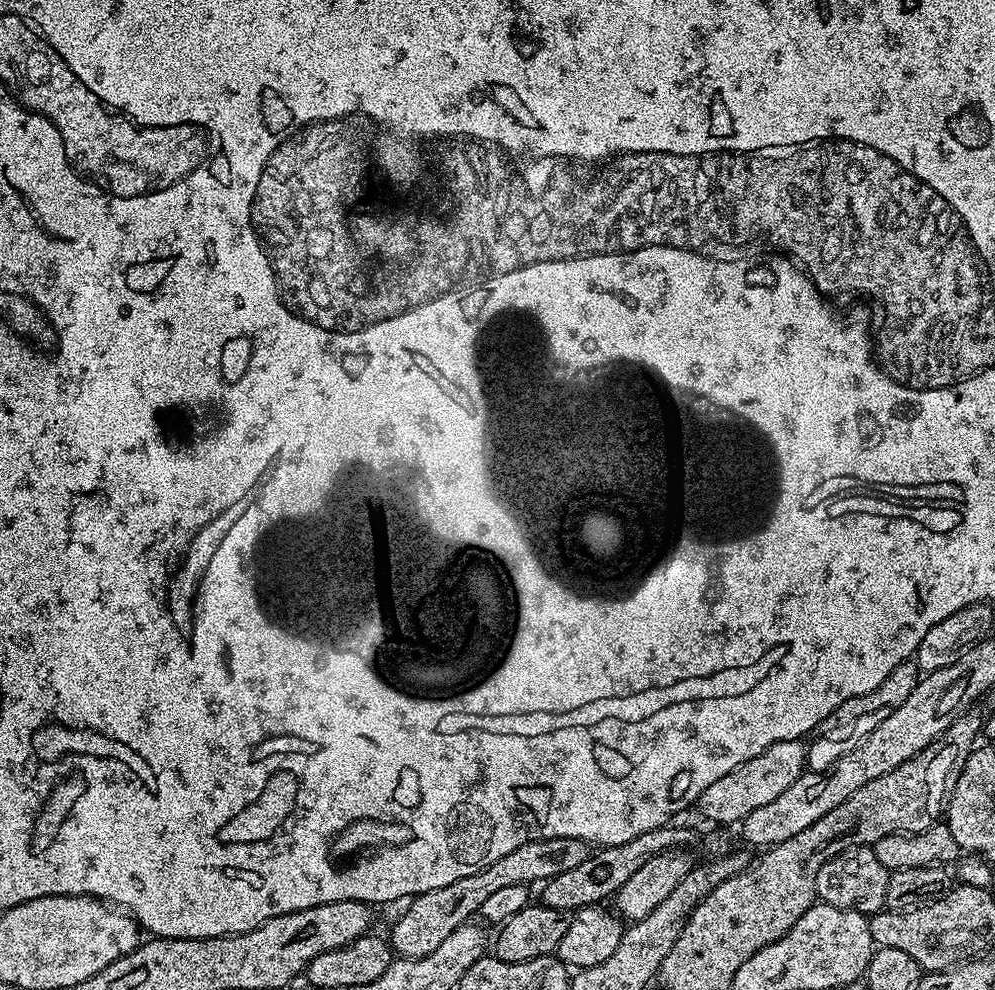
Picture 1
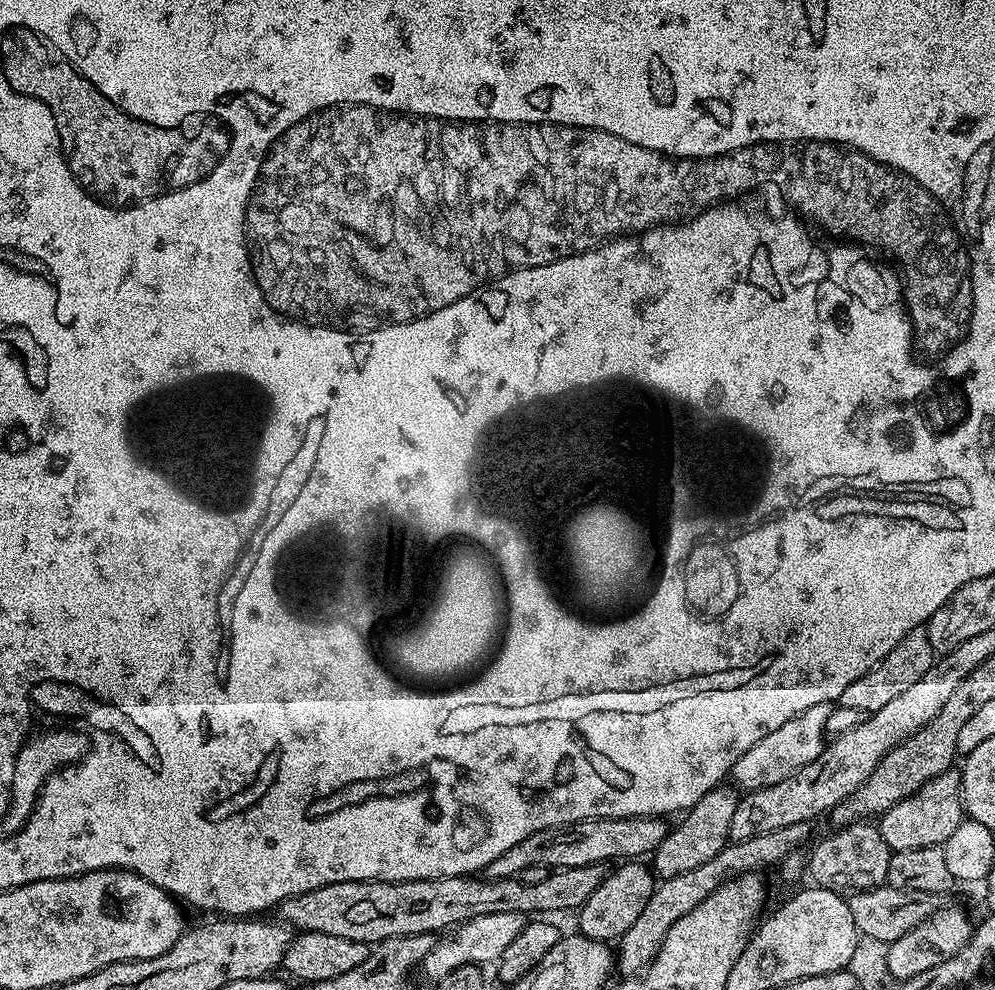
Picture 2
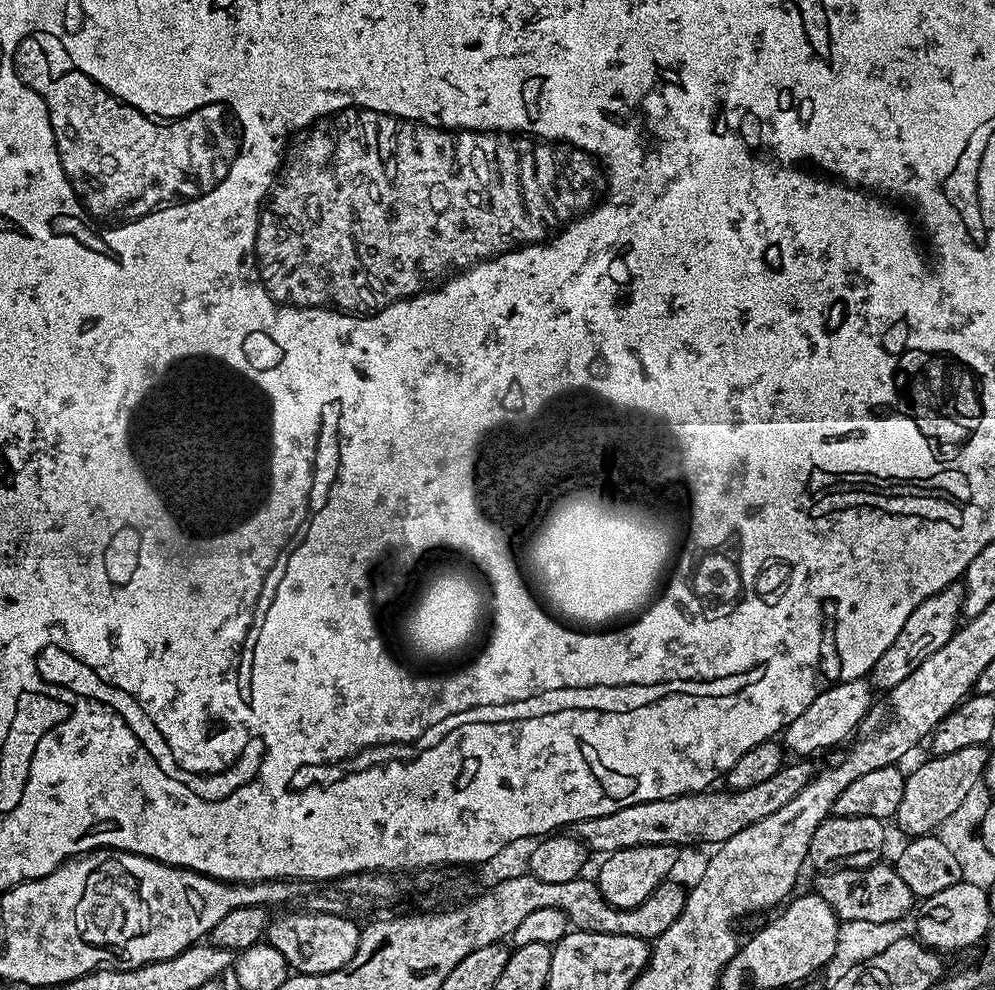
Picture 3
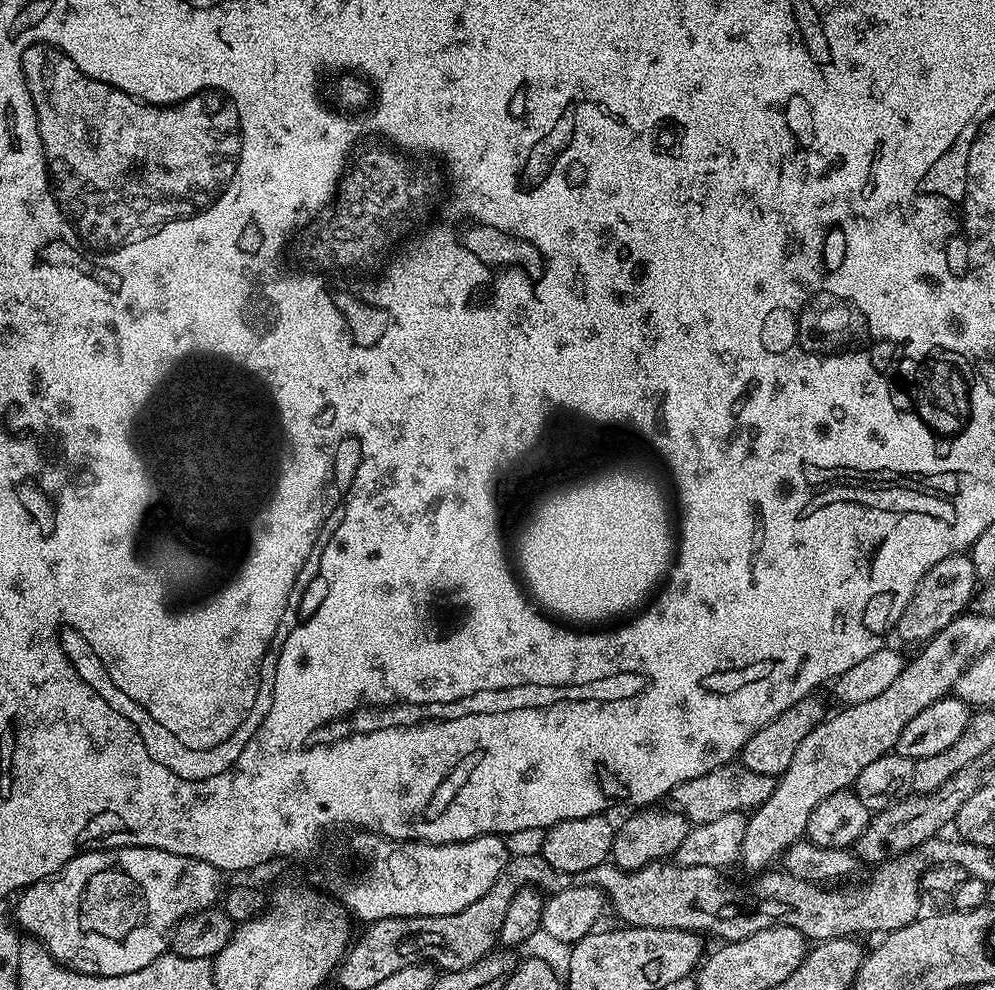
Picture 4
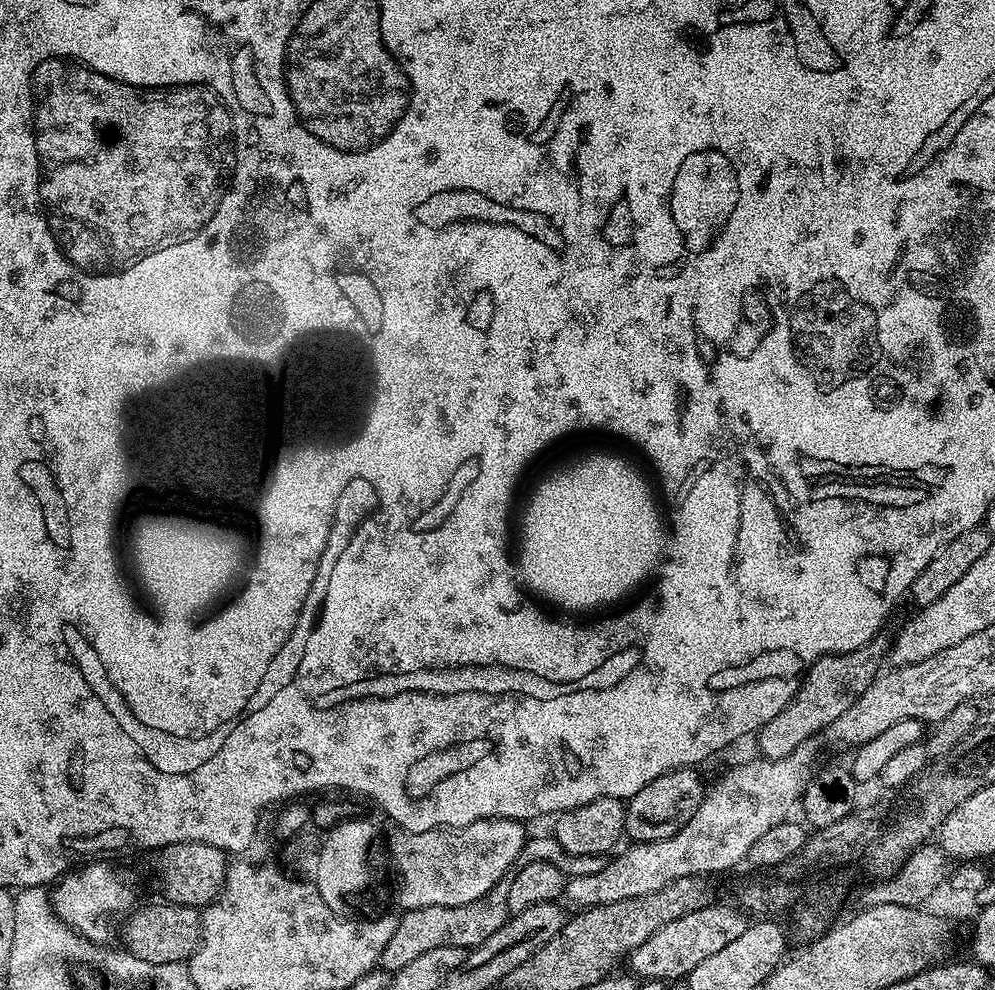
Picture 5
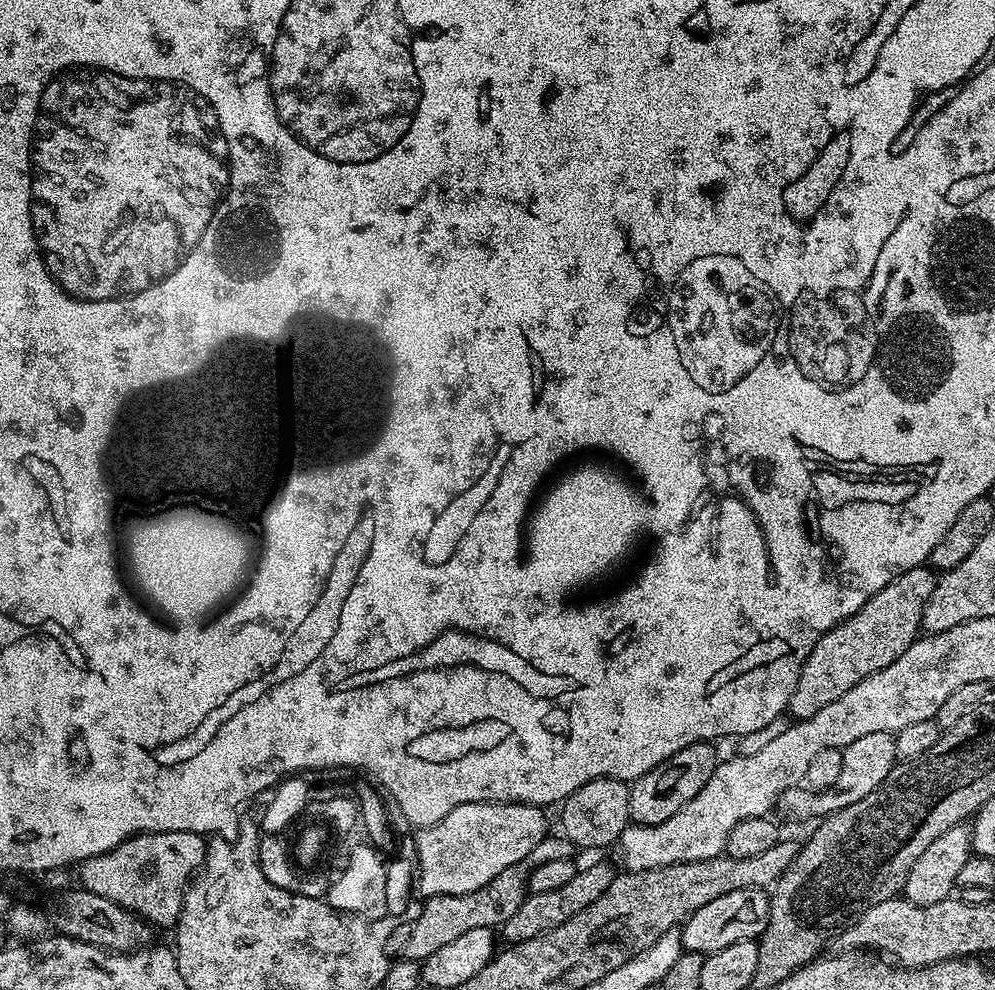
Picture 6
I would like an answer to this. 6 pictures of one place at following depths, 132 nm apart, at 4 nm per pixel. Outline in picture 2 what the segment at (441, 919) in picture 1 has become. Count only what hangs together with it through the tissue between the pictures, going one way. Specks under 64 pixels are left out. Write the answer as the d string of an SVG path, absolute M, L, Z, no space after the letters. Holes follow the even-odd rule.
M623 816L580 820L577 824L564 824L561 828L538 830L530 834L530 838L522 838L522 842L510 846L506 854L498 854L498 858L488 864L486 876L489 880L507 880L516 878L520 871L530 866L555 870L609 862L632 862L656 851L670 831L668 823L667 819L659 816Z

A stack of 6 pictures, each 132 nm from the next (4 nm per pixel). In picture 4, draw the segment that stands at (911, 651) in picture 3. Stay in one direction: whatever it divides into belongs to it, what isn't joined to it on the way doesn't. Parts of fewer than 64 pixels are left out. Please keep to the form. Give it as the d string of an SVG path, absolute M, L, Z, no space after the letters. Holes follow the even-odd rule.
M955 552L950 558L942 558L942 562L930 566L930 570L922 574L922 582L918 582L910 602L906 602L906 606L897 615L900 616L896 620L899 638L908 644L916 644L915 646L927 643L946 626L950 626L950 622L954 622L954 618L967 609L964 607L971 600L973 603L977 588L978 577L971 555Z

